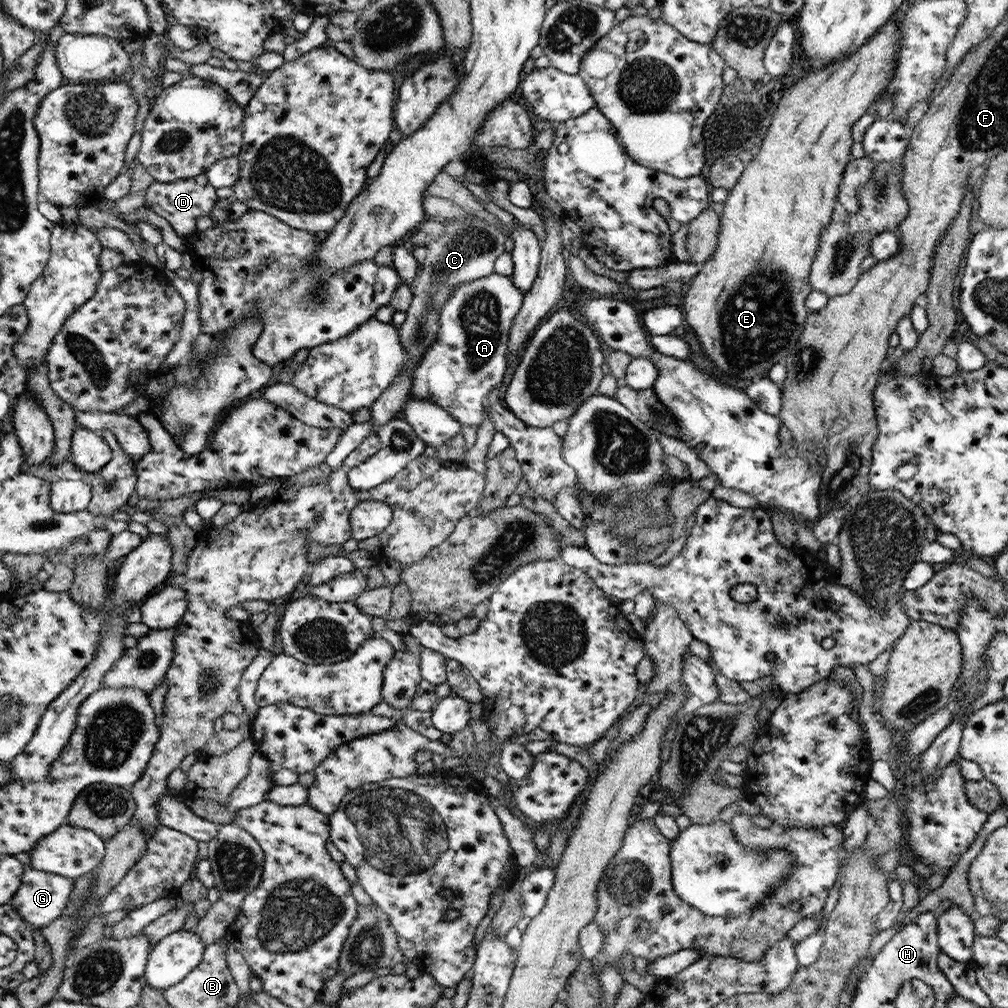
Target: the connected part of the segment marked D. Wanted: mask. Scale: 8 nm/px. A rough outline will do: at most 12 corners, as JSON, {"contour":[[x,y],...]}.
{"contour":[[206,173],[154,181],[145,205],[184,238],[216,206]]}

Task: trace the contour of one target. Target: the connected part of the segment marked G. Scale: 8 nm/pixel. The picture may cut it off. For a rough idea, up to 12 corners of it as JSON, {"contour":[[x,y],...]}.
{"contour":[[26,868],[11,905],[33,929],[63,914],[72,878]]}

